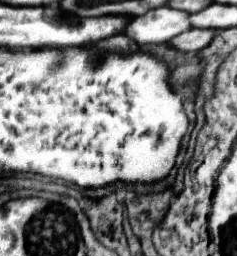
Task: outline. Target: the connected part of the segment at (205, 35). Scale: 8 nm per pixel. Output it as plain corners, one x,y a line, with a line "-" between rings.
190,29
178,37
174,37
172,45
180,51
202,51
216,37
216,29

